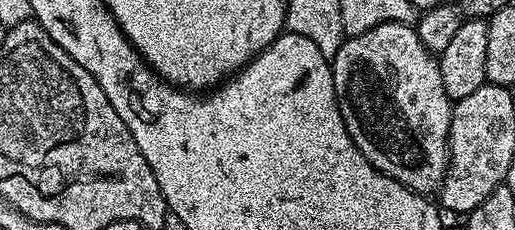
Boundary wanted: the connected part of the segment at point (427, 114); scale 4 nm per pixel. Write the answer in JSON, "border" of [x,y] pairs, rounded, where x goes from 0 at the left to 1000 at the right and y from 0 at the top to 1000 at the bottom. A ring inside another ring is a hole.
{"border":[[[757,91],[746,96],[742,109],[724,113],[724,122],[707,135],[703,148],[666,170],[660,217],[645,248],[645,291],[649,300],[649,387],[652,391],[656,474],[668,513],[668,548],[676,565],[683,617],[703,657],[707,687],[715,687],[726,730],[734,730],[746,757],[753,757],[753,774],[769,774],[769,791],[792,809],[800,830],[821,843],[841,839],[856,804],[858,778],[866,770],[866,726],[874,713],[878,439],[872,409],[862,391],[862,339],[854,339],[850,248],[823,200],[812,161],[808,117]]]}

